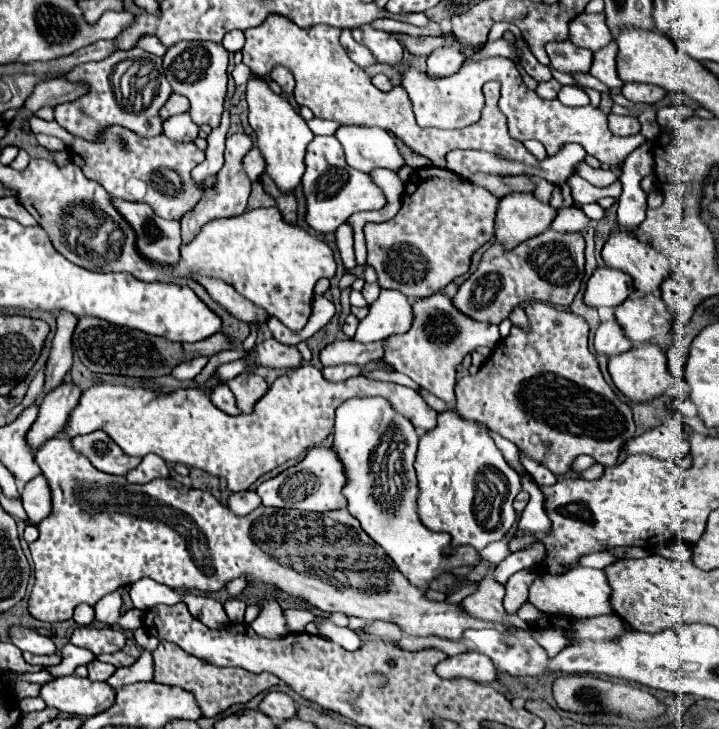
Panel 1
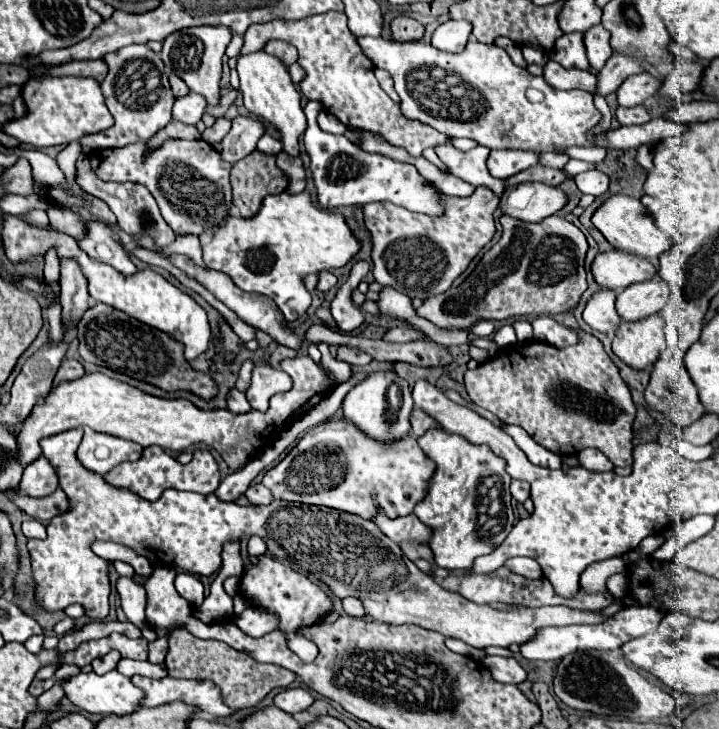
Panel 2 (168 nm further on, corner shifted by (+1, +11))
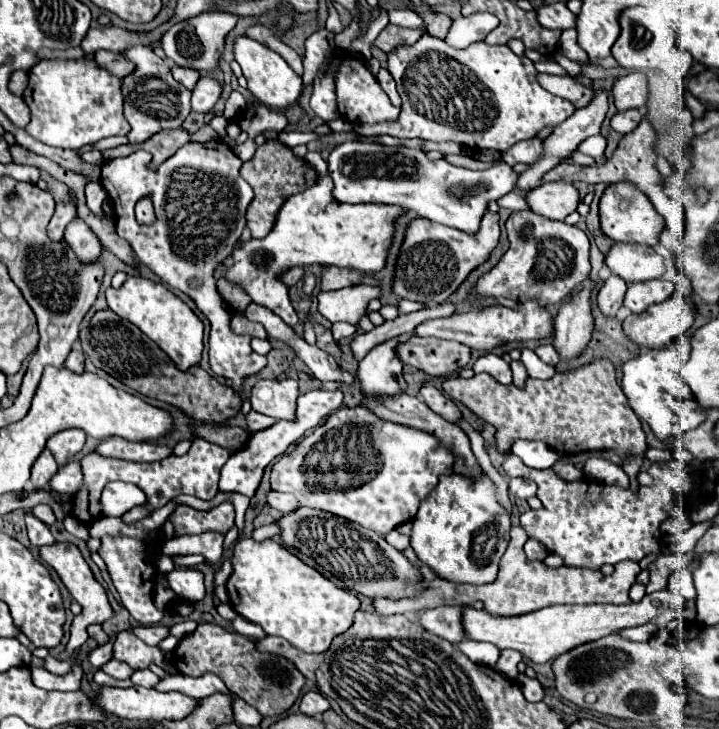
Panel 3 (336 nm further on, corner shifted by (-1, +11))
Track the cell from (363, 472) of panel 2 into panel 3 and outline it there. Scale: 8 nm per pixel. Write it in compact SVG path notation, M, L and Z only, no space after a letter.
M359 405L353 409L337 409L325 419L321 427L303 437L291 453L283 455L273 465L271 487L273 491L293 493L305 507L333 513L361 527L373 529L379 535L385 535L391 529L415 519L421 499L435 489L439 475L453 473L453 463L455 455L445 449L435 435L379 419L375 413Z

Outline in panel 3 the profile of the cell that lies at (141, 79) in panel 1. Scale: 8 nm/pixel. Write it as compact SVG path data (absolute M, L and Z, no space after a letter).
M135 45L125 51L125 57L129 61L135 61L137 69L131 73L131 77L123 79L123 99L125 99L125 117L131 125L129 131L129 143L143 143L155 133L163 129L177 129L183 125L187 115L191 113L191 91L179 85L171 77L169 65L155 55L155 51L147 45Z

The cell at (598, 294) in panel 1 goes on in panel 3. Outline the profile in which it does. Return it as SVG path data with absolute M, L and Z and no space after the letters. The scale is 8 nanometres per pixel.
M615 243L605 257L605 265L627 283L659 279L665 273L663 257L645 245Z

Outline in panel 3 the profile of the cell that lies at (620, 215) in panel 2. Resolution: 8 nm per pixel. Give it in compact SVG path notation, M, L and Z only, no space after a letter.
M619 181L607 185L599 203L599 215L601 215L603 233L613 241L623 241L623 243L641 243L647 247L655 247L665 227L665 219L655 211L649 197L631 181Z

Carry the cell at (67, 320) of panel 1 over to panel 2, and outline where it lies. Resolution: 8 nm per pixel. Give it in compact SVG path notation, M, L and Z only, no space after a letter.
M63 261L61 281L59 281L61 305L63 305L63 327L65 331L73 329L83 313L89 309L87 281L75 261Z

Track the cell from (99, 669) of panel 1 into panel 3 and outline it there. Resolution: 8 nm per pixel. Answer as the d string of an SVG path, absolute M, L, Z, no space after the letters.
M113 659L113 661L109 661L107 665L103 665L101 667L101 671L105 671L105 673L109 673L111 677L115 677L115 679L129 679L131 675L133 675L133 667L131 665L127 665L127 663L123 663L123 661L117 661L117 659Z

